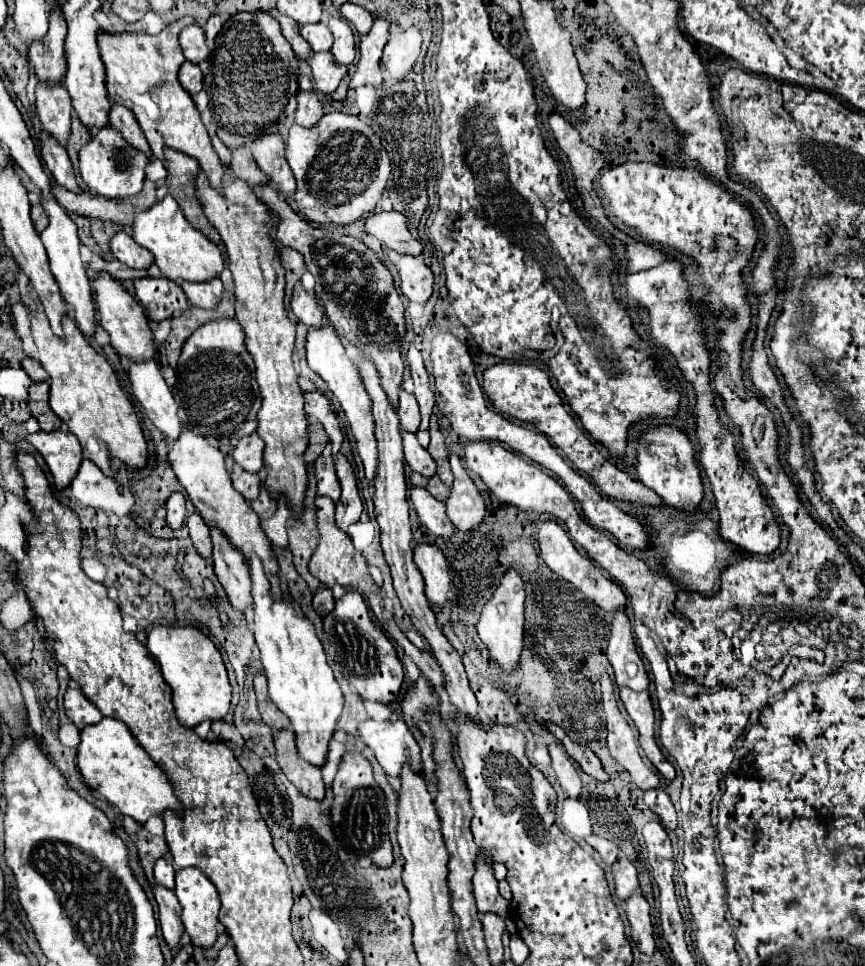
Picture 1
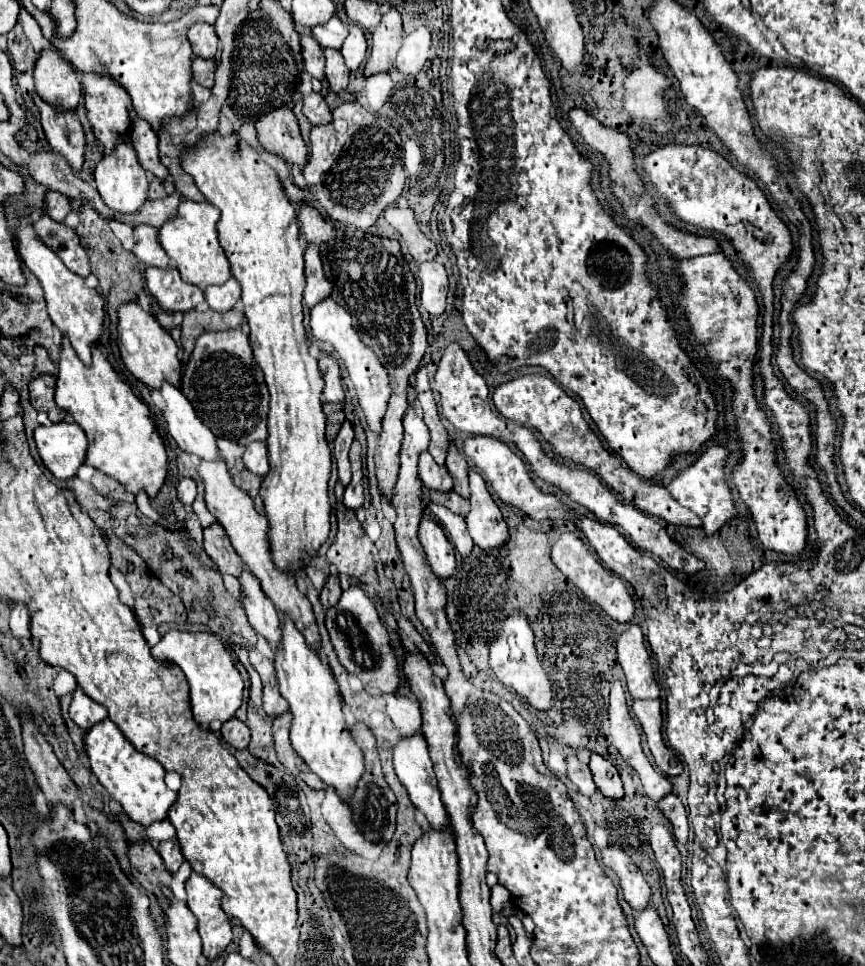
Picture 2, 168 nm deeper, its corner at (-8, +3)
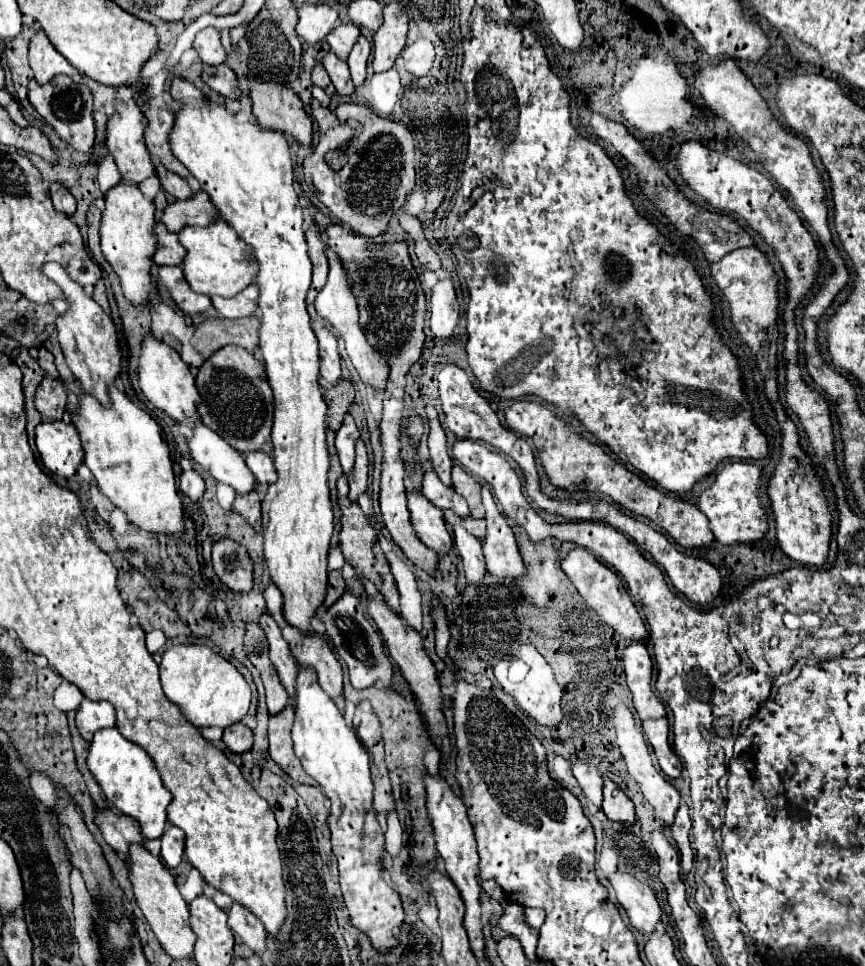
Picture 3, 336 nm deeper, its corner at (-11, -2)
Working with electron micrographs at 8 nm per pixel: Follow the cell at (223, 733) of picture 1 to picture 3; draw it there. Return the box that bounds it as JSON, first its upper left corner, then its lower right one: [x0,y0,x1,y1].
[222,723,252,755]

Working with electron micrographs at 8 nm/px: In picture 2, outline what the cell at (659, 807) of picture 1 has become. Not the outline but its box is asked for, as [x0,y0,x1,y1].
[657,794,689,842]

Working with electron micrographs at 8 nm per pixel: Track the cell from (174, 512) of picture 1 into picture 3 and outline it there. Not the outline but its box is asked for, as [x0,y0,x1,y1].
[180,469,204,501]

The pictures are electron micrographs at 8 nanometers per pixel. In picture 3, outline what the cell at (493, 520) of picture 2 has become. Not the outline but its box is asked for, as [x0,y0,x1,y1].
[482,487,526,579]

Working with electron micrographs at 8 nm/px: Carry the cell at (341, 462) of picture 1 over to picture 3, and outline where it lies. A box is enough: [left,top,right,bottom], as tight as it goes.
[346,439,368,501]

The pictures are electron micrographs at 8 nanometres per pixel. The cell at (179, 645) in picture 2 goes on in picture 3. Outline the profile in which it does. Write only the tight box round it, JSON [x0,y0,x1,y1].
[160,645,250,729]

